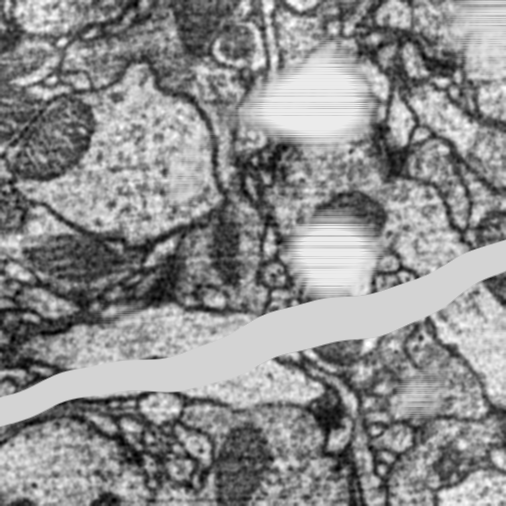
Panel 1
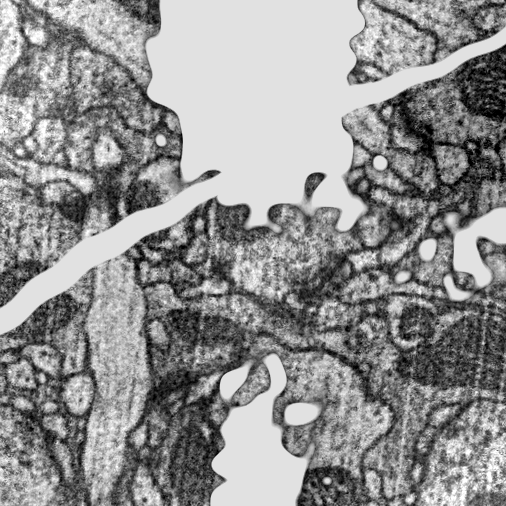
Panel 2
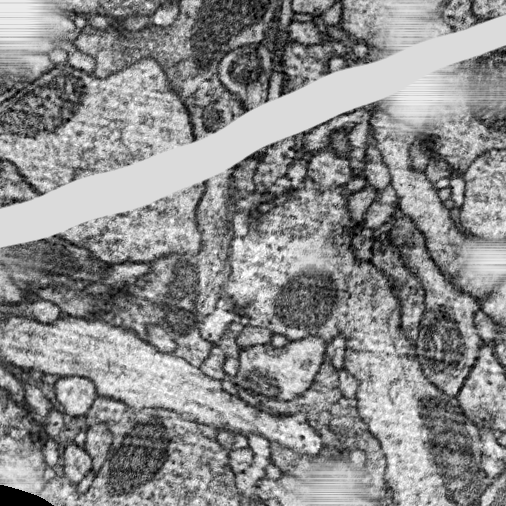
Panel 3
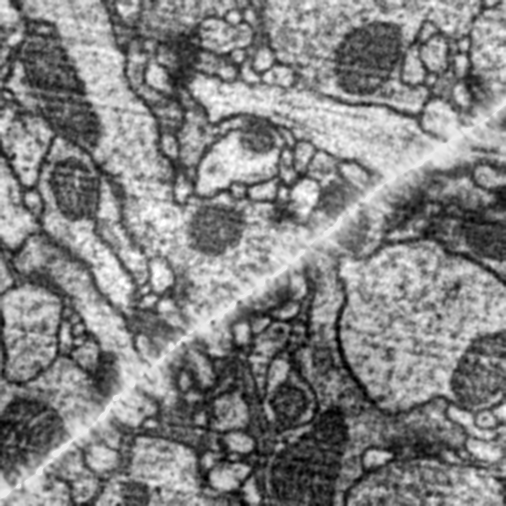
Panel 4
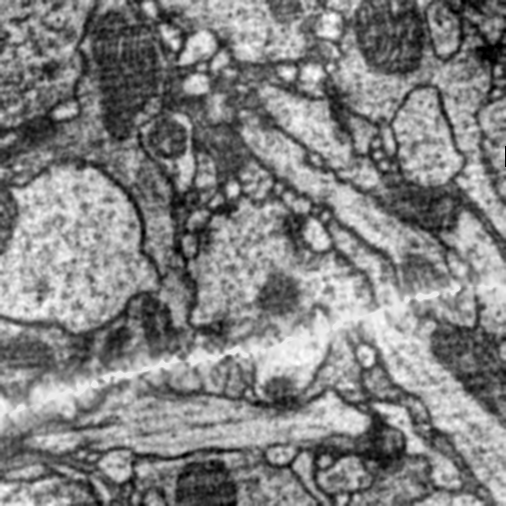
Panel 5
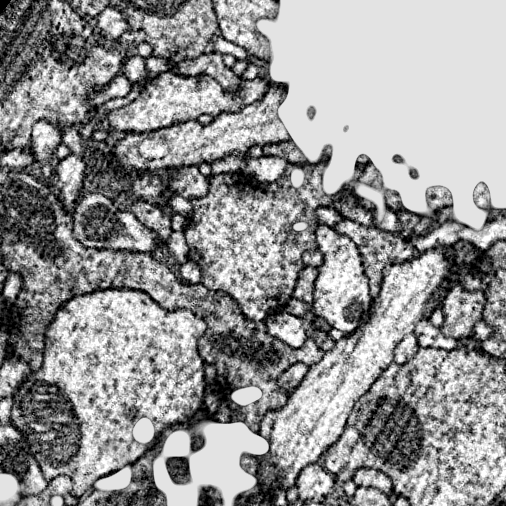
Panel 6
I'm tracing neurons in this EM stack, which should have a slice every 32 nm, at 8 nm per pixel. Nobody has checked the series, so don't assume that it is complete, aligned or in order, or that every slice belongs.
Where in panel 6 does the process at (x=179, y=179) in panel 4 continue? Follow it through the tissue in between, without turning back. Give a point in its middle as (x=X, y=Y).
(x=328, y=214)

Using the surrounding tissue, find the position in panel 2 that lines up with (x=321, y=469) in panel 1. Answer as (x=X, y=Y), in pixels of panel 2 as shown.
(x=19, y=210)

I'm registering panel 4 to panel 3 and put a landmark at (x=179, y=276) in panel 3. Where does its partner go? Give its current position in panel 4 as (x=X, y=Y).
(x=356, y=230)

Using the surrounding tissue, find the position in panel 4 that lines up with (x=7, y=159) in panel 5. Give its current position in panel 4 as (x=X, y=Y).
(x=446, y=427)

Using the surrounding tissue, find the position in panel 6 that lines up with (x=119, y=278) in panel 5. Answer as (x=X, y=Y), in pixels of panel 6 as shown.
(x=176, y=347)

